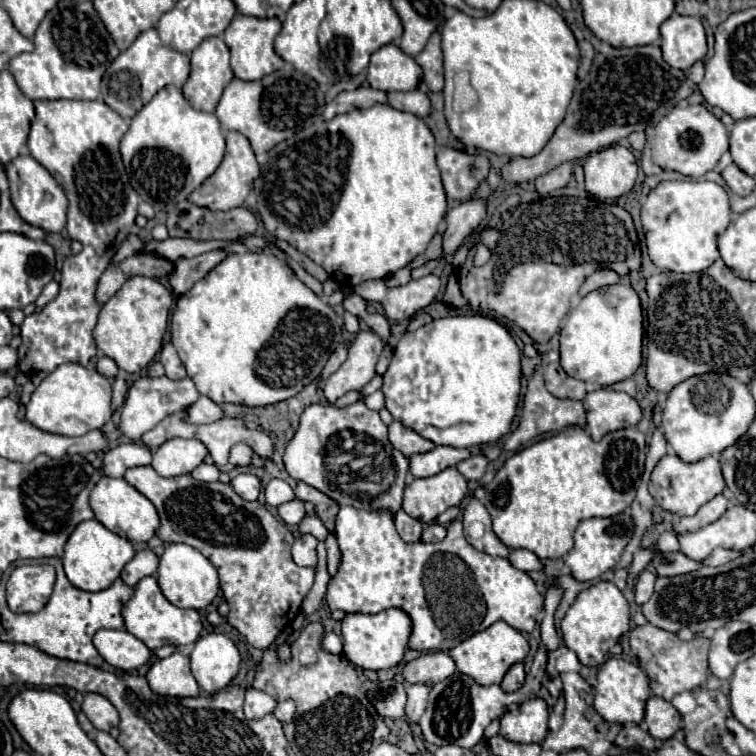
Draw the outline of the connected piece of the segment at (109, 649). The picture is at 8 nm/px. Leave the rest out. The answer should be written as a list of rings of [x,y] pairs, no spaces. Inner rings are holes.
[[[97,630],[93,644],[107,664],[125,672],[137,670],[151,658],[151,650],[127,630]]]

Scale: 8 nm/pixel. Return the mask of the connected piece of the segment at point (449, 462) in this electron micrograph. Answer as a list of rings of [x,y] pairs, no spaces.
[[[437,446],[431,452],[417,454],[409,458],[409,472],[415,478],[427,478],[433,476],[449,466],[457,466],[457,462],[469,458],[469,450],[463,448],[453,448],[453,446]]]

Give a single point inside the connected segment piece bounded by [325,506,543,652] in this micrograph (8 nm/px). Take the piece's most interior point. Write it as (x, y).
(441, 586)

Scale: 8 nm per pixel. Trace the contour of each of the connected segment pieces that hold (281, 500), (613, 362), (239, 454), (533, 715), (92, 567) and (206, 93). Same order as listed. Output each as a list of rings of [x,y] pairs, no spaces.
[[[273,478],[265,486],[265,502],[269,506],[279,506],[279,504],[285,504],[285,502],[289,502],[293,498],[295,498],[295,492],[293,492],[293,488],[285,480]]]
[[[611,284],[581,298],[561,330],[561,366],[577,380],[609,386],[627,380],[641,364],[643,310],[631,286]]]
[[[235,444],[229,452],[229,464],[231,466],[249,466],[251,456],[253,456],[253,450],[247,444]]]
[[[531,698],[519,706],[519,714],[503,714],[499,734],[511,742],[541,744],[547,734],[547,716],[549,708],[545,700]]]
[[[87,520],[81,522],[75,532],[69,536],[65,544],[65,554],[63,554],[63,568],[69,578],[69,582],[87,592],[99,592],[109,588],[113,580],[119,578],[123,566],[135,556],[135,550],[127,538],[121,538],[113,532],[109,532],[103,524],[97,520]]]
[[[209,36],[191,52],[191,74],[183,86],[183,96],[195,110],[213,112],[231,80],[229,48],[221,36]]]

